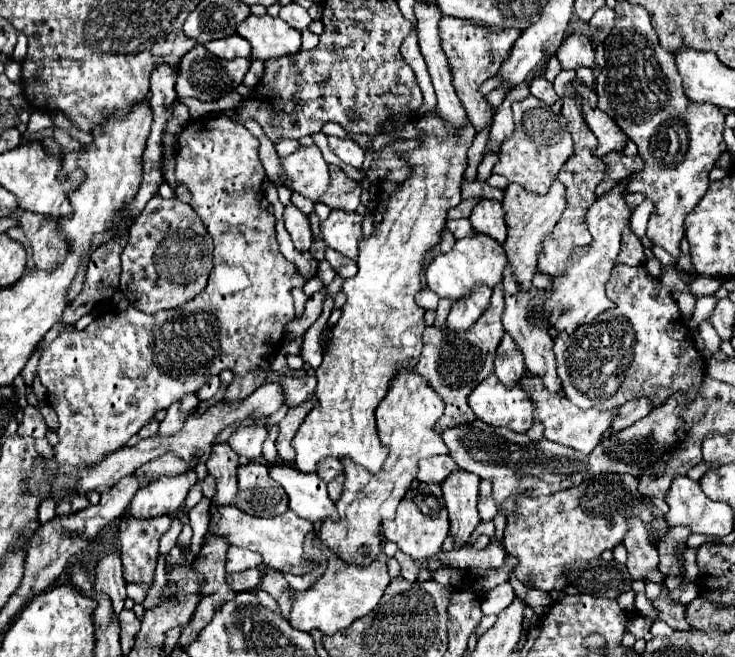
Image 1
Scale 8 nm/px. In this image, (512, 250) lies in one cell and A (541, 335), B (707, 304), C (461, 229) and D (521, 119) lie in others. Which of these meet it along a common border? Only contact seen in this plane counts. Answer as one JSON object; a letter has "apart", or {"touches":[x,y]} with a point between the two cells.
{"A":{"touches":[516,281]},"B":"apart","C":"apart","D":{"touches":[532,191]}}

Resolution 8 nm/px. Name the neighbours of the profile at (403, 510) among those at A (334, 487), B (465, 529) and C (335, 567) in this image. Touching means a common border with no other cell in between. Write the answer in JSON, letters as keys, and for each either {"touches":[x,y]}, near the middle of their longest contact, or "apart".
{"A":"apart","B":{"touches":[446,509]},"C":"apart"}

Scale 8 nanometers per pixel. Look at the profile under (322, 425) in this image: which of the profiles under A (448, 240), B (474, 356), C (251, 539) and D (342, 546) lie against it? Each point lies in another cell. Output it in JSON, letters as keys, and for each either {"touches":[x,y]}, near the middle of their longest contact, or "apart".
{"A":{"touches":[432,249]},"B":{"touches":[422,347]},"C":"apart","D":{"touches":[377,430]}}

